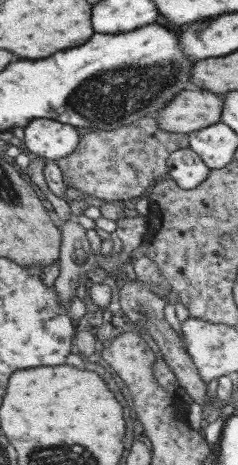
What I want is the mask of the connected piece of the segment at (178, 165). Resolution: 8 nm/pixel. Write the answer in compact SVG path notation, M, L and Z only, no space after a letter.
M191 148L174 151L167 160L171 179L183 189L195 189L210 174L210 167Z

